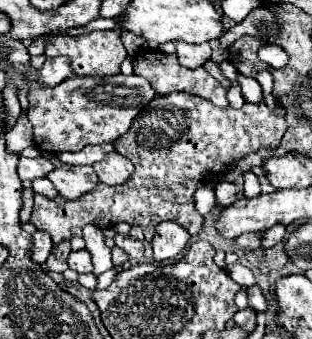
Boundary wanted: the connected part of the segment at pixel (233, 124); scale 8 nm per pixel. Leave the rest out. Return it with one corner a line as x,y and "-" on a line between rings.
168,94
168,96
158,96
154,102
150,102
132,122
130,130
122,134
116,142
114,148
118,154
126,156
134,164
134,174
130,180
126,180
120,186
104,186
98,184
94,190
86,192
82,198
76,200
66,200
60,194
52,200
42,194
34,194
34,210
30,216
30,222
38,228
50,234
52,242
58,244
62,238
70,240
72,234
70,230
74,226
86,226
94,224
98,228
110,228
116,226
116,222
128,222
130,226
140,226
144,232
146,240
152,240
154,228
162,220
172,220
184,226
190,236
196,236
202,228
202,216
194,208
194,190
198,182
204,182
210,176
220,176
224,174
232,164
236,164
242,156
260,150
260,148
276,148
286,132
286,110
282,104
276,100
276,110
268,108
266,102
246,102
240,110
234,108
218,108
212,102
206,102
204,98
194,98
192,94

